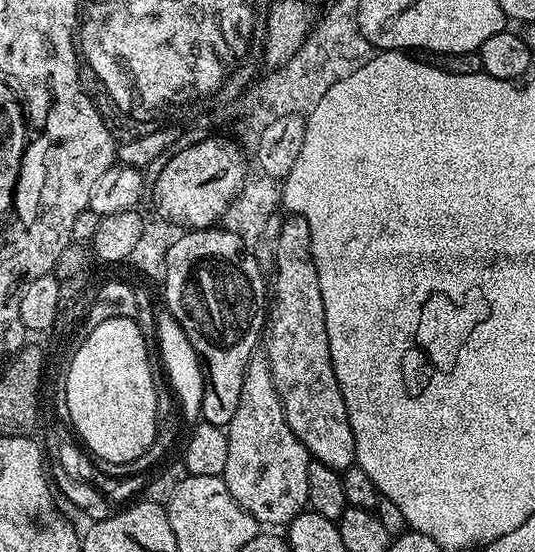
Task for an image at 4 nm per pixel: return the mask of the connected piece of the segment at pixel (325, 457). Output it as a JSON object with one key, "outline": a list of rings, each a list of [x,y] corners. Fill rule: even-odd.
{"outline":[[[301,217],[287,218],[279,229],[274,251],[272,298],[268,303],[268,338],[264,343],[264,354],[270,360],[274,384],[292,433],[296,433],[317,462],[341,473],[356,463],[354,438],[348,409],[332,369],[324,301],[320,297],[320,281],[314,268],[308,221]]]}

